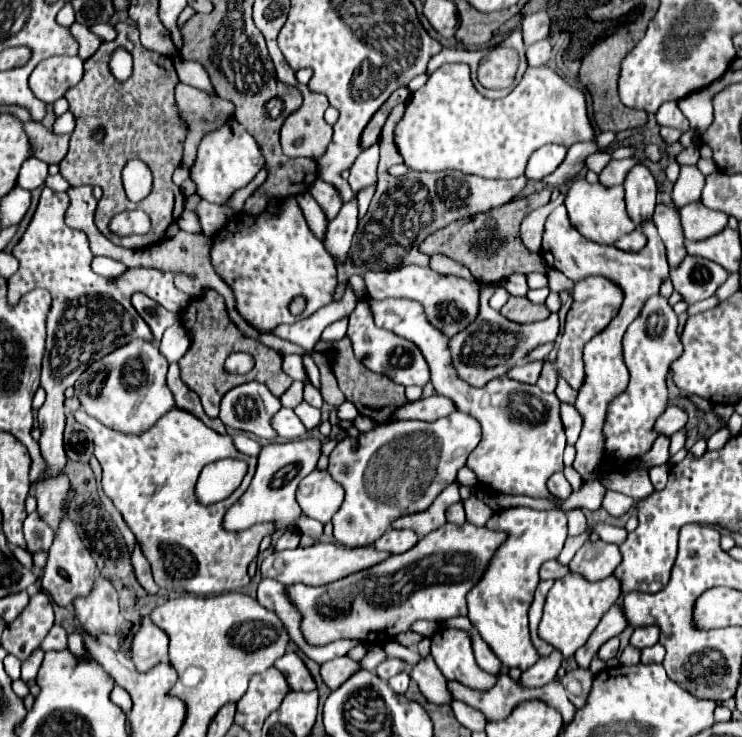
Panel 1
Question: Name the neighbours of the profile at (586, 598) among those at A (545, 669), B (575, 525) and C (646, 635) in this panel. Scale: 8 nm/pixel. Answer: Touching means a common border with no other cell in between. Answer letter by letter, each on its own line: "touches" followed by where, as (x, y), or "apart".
A: touches (560, 651)
B: apart
C: apart

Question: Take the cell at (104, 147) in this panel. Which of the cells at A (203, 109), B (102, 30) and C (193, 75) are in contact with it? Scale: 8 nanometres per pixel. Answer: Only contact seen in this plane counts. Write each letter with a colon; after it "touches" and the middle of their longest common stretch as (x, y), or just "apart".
A: touches (176, 101)
B: touches (116, 37)
C: touches (175, 69)

